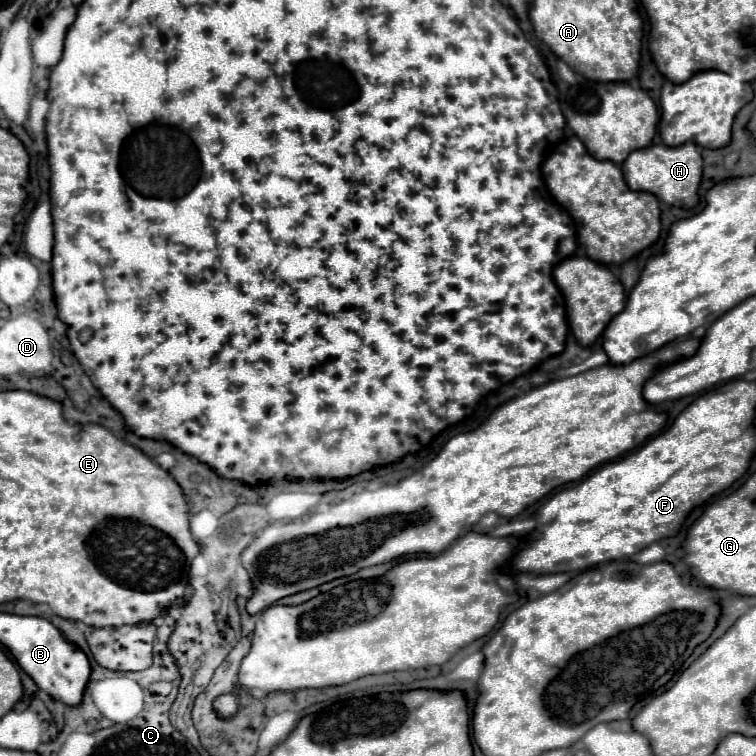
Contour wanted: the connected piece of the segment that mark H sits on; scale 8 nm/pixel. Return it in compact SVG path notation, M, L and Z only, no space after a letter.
M687 142L677 148L669 146L647 146L643 150L635 150L623 162L625 182L631 190L649 192L669 206L693 208L699 204L699 184L703 176L703 158L693 142Z

